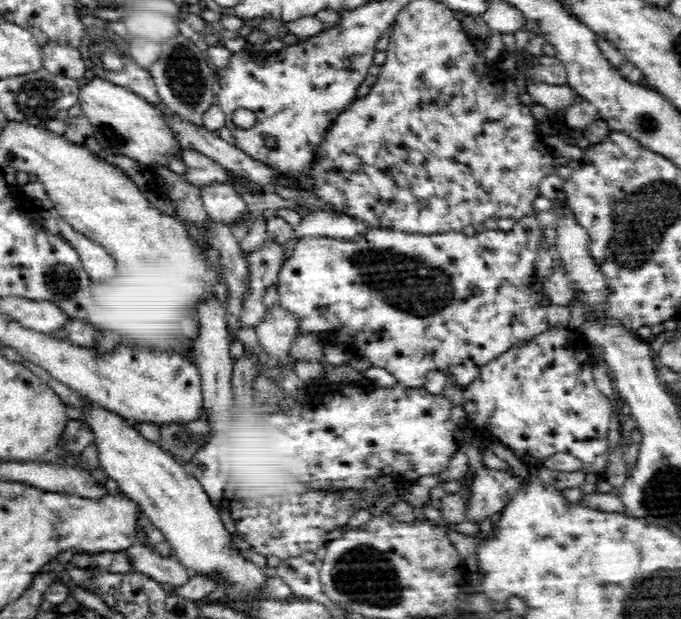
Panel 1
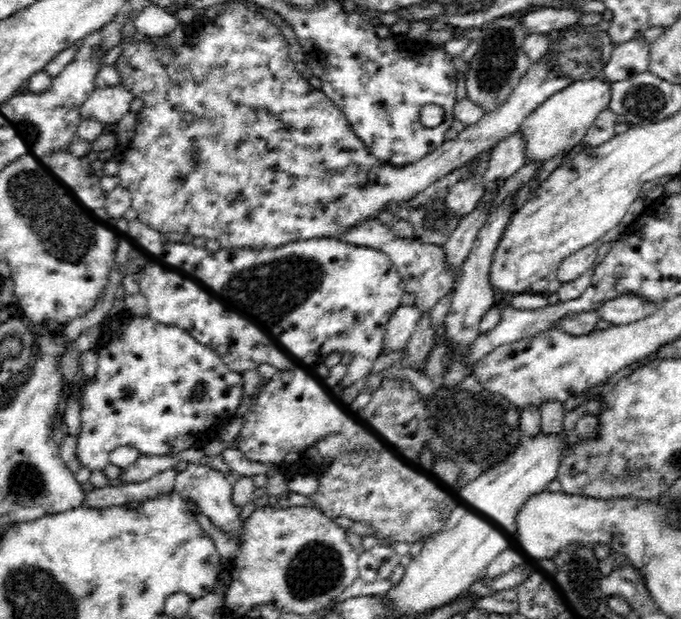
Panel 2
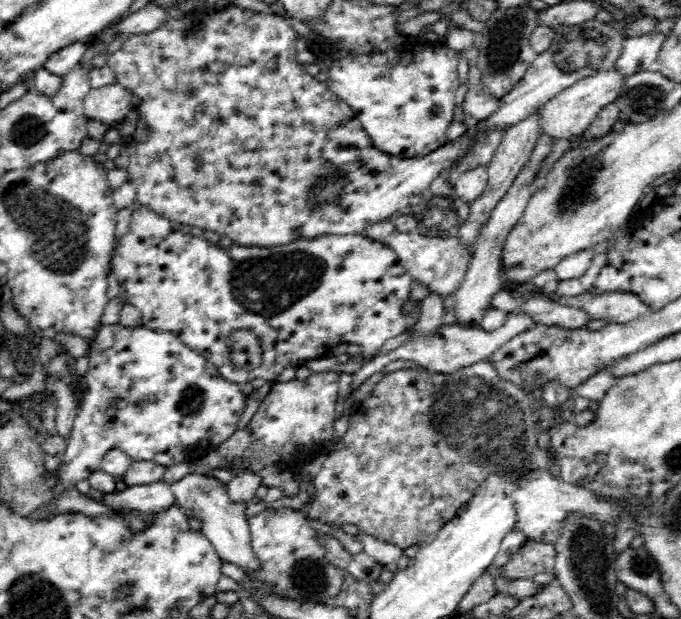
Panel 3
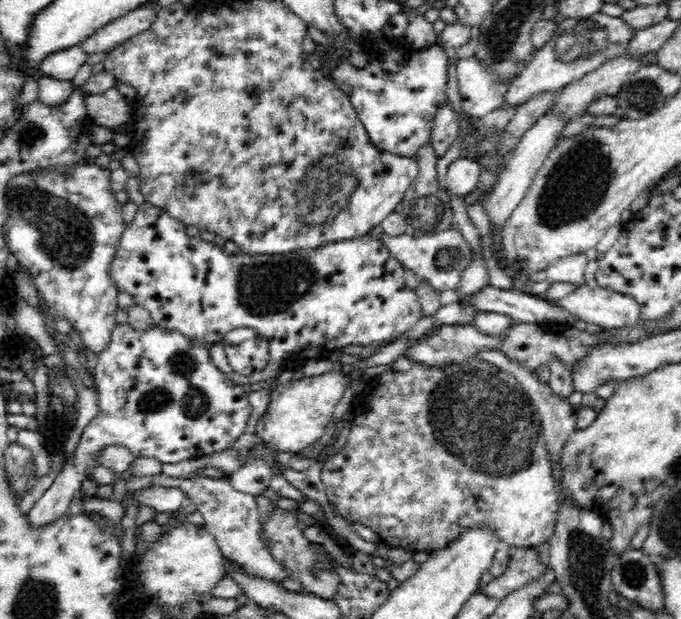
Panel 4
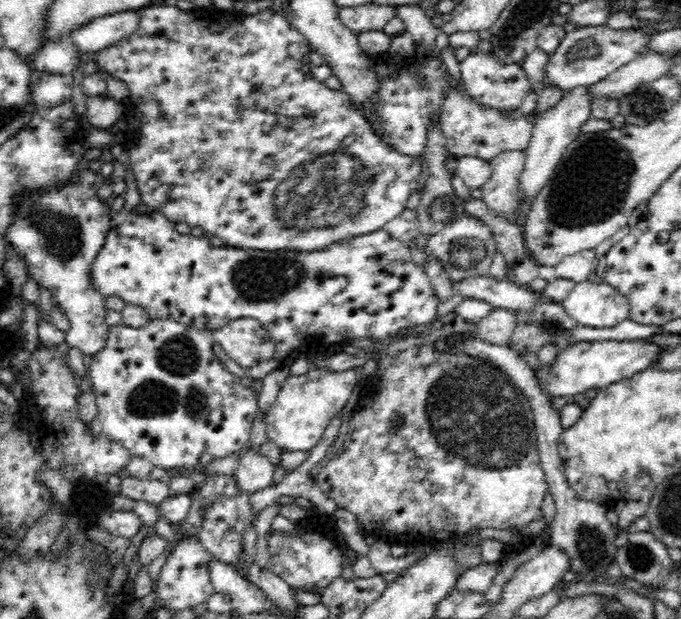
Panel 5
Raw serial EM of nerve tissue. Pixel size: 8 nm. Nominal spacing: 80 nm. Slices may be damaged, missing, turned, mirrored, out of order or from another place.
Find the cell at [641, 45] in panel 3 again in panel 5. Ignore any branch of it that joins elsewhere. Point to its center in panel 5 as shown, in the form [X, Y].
[677, 39]

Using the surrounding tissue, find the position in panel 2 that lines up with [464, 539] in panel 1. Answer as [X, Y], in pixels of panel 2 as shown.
[225, 535]

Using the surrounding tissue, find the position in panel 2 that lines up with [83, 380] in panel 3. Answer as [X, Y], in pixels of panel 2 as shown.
[90, 372]

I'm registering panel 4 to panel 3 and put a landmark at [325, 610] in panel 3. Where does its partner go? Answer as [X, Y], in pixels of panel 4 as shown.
[331, 610]

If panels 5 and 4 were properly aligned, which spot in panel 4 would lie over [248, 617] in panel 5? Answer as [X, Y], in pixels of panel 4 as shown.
[253, 605]

